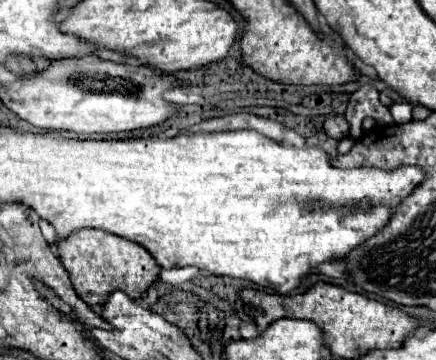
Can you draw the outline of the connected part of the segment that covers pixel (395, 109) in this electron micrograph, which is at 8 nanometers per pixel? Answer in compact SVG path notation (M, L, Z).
M394 103L390 107L390 113L396 123L406 123L412 119L412 105L410 103Z

